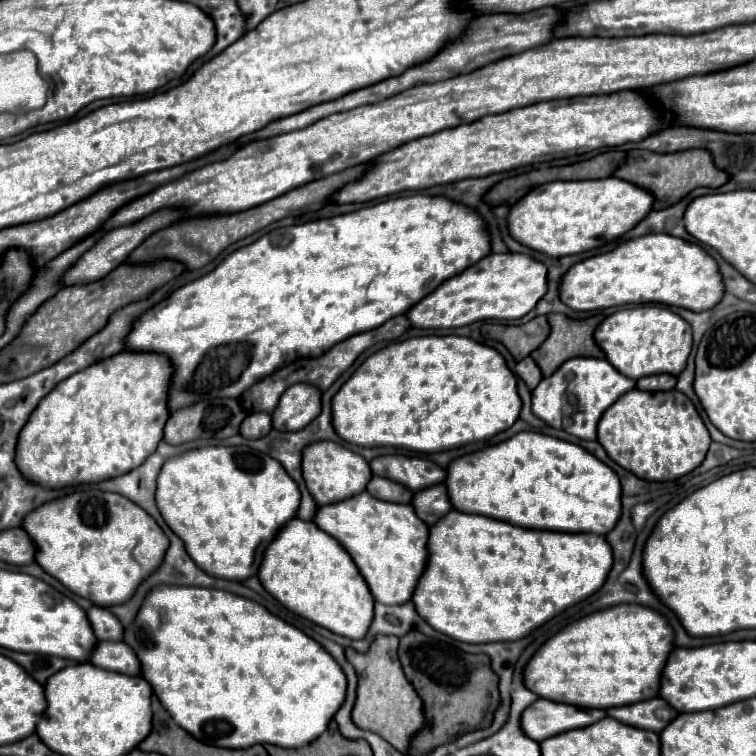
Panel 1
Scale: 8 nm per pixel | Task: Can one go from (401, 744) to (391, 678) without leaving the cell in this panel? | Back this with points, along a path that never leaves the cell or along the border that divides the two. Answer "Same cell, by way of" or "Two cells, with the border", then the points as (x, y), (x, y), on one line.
Same cell, by way of (391, 711)

